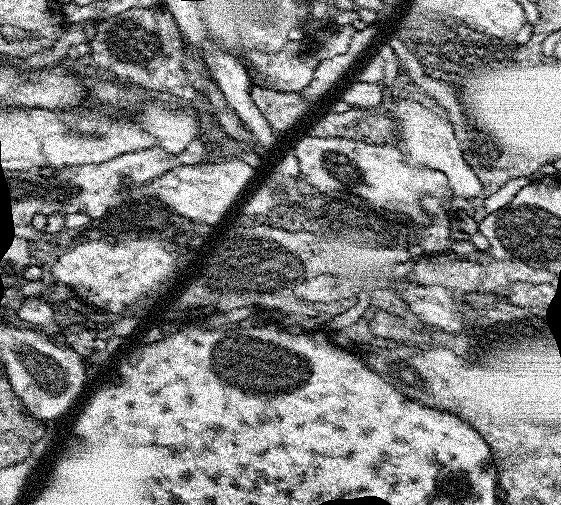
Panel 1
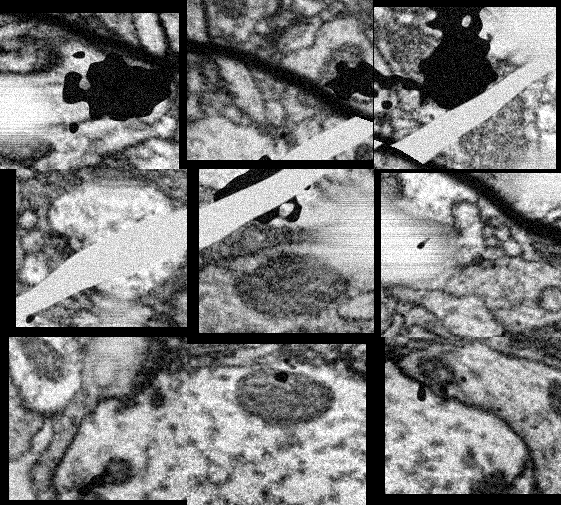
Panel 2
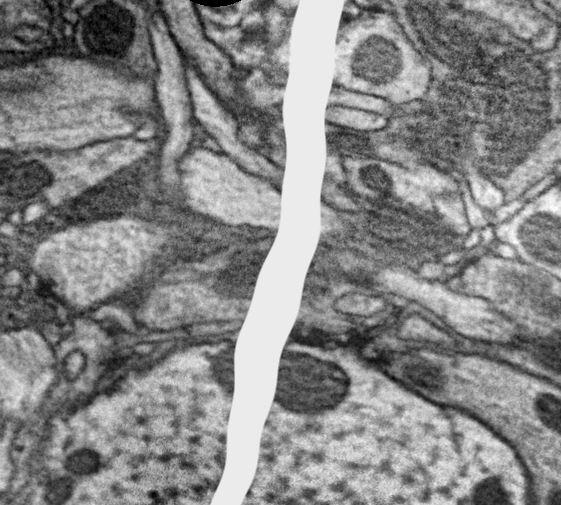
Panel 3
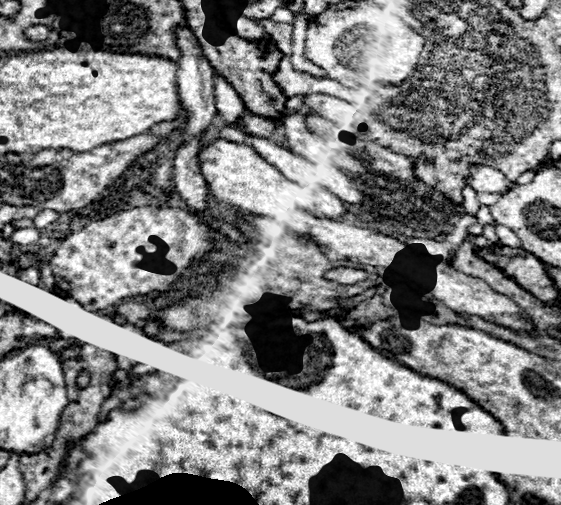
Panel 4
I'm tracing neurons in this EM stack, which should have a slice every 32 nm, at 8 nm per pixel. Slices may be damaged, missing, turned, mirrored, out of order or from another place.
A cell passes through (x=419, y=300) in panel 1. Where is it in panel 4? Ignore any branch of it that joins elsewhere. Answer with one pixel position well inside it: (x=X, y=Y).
(x=467, y=295)

